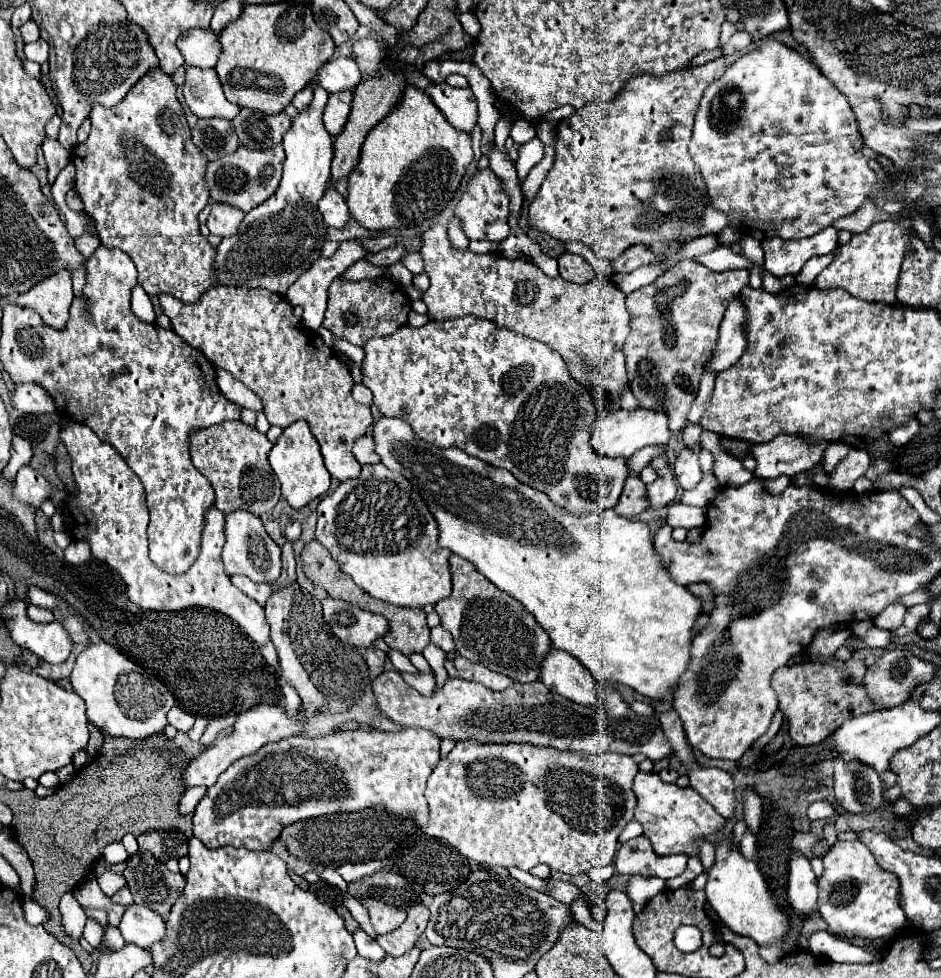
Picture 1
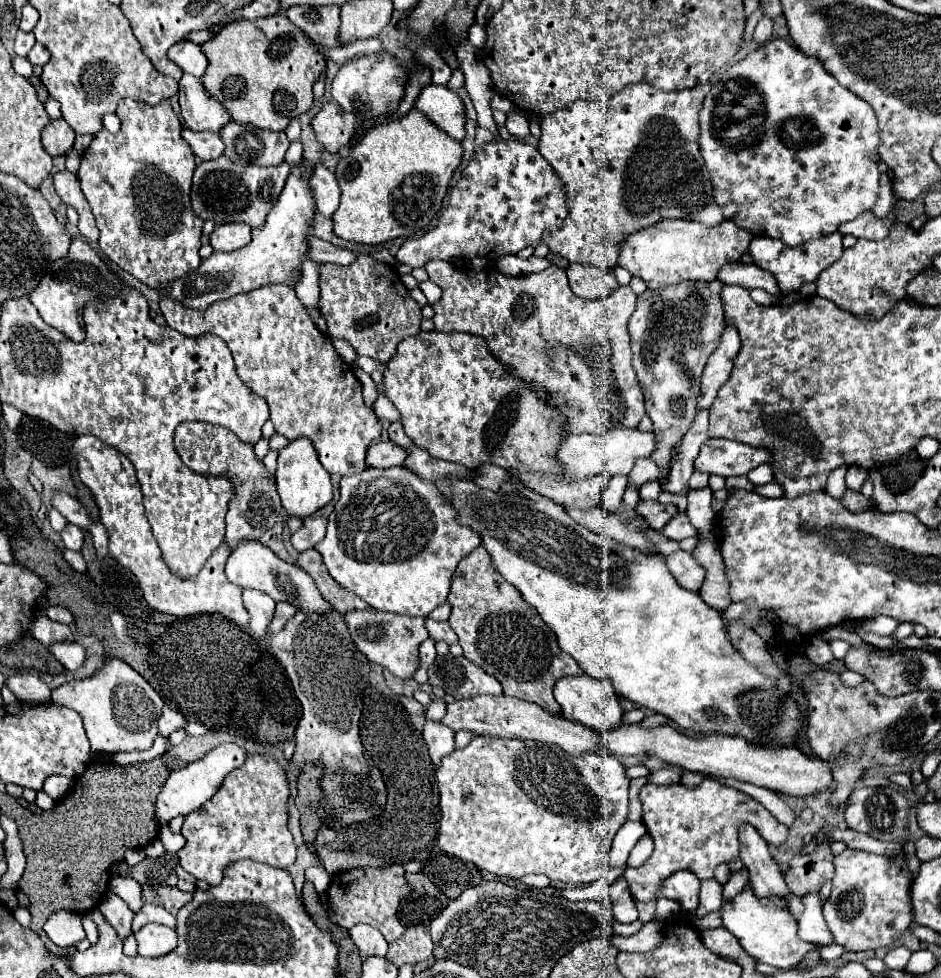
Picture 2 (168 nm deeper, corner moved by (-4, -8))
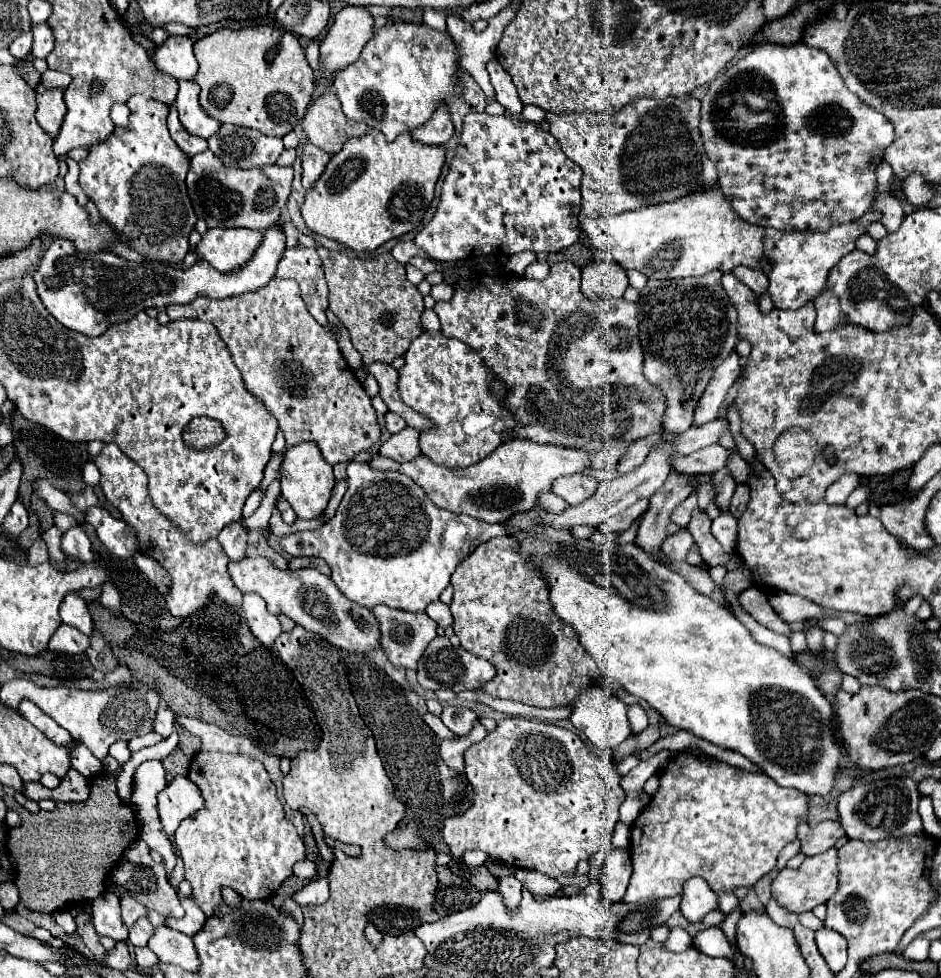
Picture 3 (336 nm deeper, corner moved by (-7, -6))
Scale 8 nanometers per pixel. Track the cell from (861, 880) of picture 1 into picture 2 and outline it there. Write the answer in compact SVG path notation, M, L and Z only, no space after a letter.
M844 849L834 859L836 873L832 879L832 895L824 903L824 919L834 941L848 951L878 949L894 943L910 925L908 885L910 873L904 857L886 859L874 853Z

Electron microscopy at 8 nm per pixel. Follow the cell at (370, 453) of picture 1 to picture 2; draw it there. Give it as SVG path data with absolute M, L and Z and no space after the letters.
M376 441L368 447L368 455L366 455L366 465L368 467L376 467L376 469L384 469L384 467L394 467L400 465L404 461L408 453L398 447L396 443L390 441Z

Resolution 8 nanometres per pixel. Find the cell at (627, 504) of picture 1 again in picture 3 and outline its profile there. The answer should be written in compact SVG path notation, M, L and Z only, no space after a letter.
M691 493L691 495L673 511L671 521L677 523L677 525L681 525L681 527L687 527L687 523L691 521L691 513L693 513L695 507L697 507L697 493Z

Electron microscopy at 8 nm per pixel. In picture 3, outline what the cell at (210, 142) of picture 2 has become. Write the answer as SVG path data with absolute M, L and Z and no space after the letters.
M173 105L169 107L167 123L169 123L169 133L171 133L171 137L175 139L175 143L181 147L181 151L183 151L187 157L193 157L193 155L197 155L197 153L203 153L203 151L207 149L207 141L205 141L205 139L189 135L189 133L179 125L179 119L177 119L177 113L175 113L175 107L173 107Z

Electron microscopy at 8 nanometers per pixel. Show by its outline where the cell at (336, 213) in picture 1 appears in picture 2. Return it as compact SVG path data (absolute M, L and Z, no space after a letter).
M316 165L310 185L316 193L316 209L330 219L330 215L334 215L340 203L340 187L336 183L336 177L324 165Z

